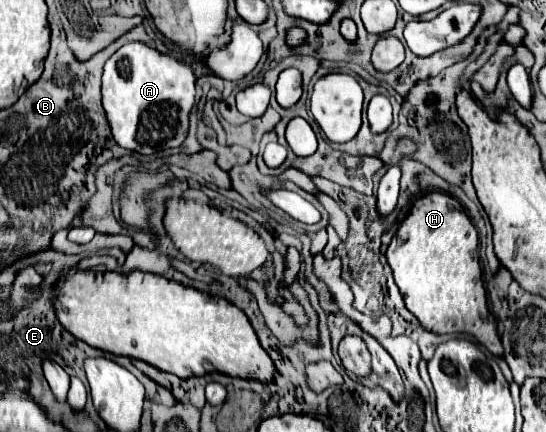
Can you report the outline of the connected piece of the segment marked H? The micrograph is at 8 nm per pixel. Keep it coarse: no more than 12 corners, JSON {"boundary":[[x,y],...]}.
{"boundary":[[416,199],[386,257],[406,309],[504,357],[478,231]]}

